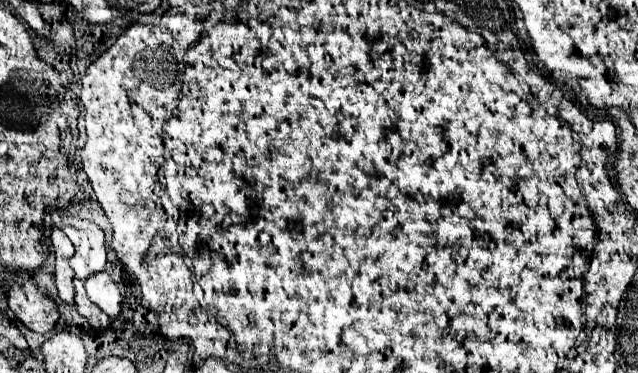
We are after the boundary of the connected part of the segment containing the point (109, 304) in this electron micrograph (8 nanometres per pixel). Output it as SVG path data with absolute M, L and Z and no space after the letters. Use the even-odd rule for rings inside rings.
M107 272L91 274L91 278L85 280L85 290L87 290L89 298L105 310L105 314L109 314L111 318L119 316L119 312L121 312L121 294L119 294L115 282L109 278Z

